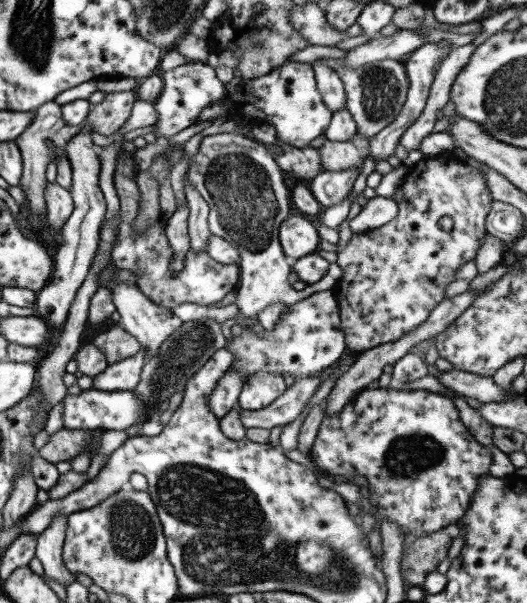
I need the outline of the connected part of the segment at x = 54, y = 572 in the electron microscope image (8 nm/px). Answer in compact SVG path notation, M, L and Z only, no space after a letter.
M58 512L50 525L36 537L35 548L35 557L42 563L44 574L50 579L59 581L64 587L75 581L75 576L63 564L64 530L67 529L67 523L68 516Z

